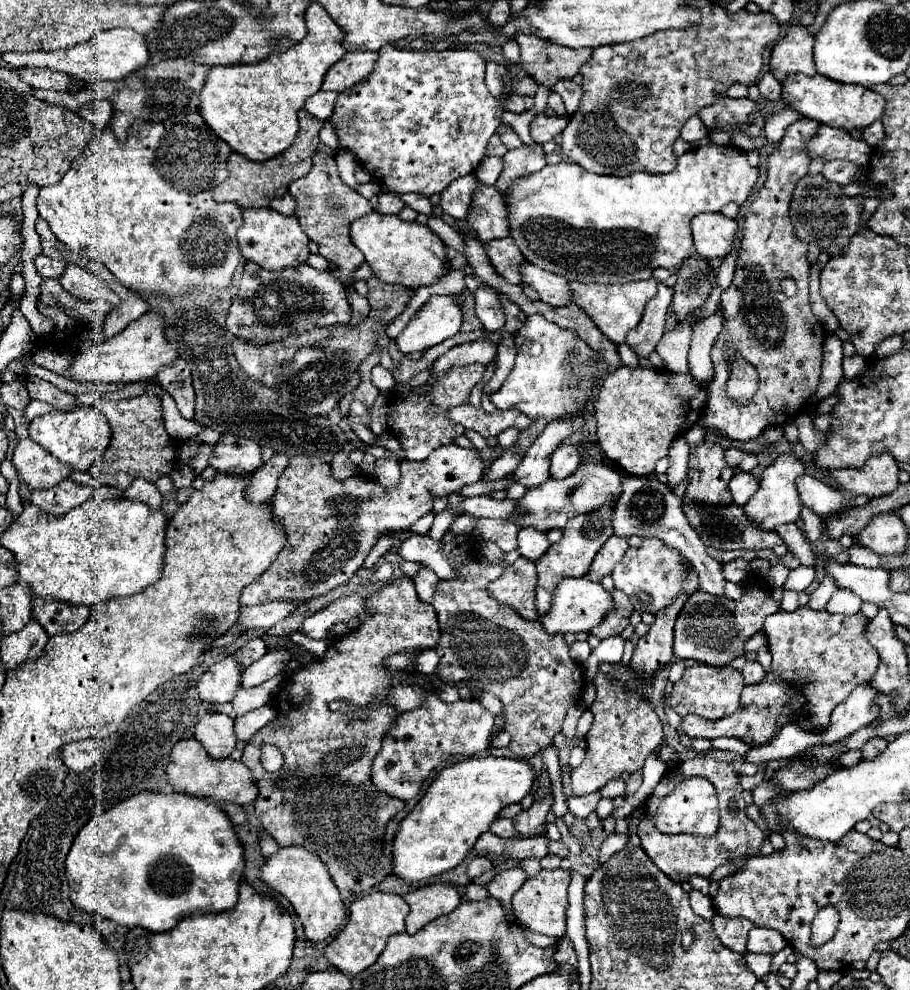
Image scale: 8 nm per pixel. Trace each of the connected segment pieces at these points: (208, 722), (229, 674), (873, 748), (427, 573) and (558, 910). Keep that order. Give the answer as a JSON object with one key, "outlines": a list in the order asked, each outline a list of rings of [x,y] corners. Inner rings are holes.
{"outlines":[[[[205,714],[197,726],[195,726],[195,738],[205,746],[211,758],[221,760],[229,758],[229,754],[235,750],[235,732],[233,732],[233,720],[225,714]]],[[[227,656],[219,660],[217,664],[213,664],[197,682],[199,698],[211,704],[231,702],[239,686],[239,678],[241,678],[239,664],[235,662],[233,656]]],[[[873,738],[861,748],[861,752],[865,758],[875,758],[877,754],[881,754],[885,750],[885,746],[887,746],[887,742],[883,738]]],[[[423,566],[421,572],[413,576],[413,582],[415,582],[415,586],[417,586],[419,598],[429,604],[429,602],[433,600],[435,590],[437,590],[437,582],[439,582],[437,574],[435,574],[431,568],[425,568],[425,566]]],[[[541,870],[537,878],[527,880],[513,896],[513,914],[515,920],[545,936],[561,938],[565,936],[565,910],[567,910],[567,888],[569,888],[569,872],[565,870]]]]}

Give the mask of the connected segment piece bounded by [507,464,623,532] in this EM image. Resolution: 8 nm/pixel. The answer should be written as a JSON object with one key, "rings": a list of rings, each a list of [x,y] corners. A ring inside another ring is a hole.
{"rings":[[[583,464],[577,468],[575,474],[567,476],[565,480],[549,478],[539,488],[527,490],[523,494],[523,498],[517,500],[517,504],[521,504],[521,508],[525,508],[529,512],[529,520],[525,520],[525,524],[517,524],[517,520],[507,520],[507,522],[513,522],[517,528],[533,526],[539,532],[549,532],[553,528],[565,528],[569,518],[591,512],[591,510],[603,506],[611,498],[619,498],[621,480],[623,480],[623,476],[605,464]]]}

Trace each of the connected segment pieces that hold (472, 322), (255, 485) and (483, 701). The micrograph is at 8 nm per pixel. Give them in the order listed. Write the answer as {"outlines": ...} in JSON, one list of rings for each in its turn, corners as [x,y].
{"outlines":[[[[465,290],[465,300],[467,300],[467,308],[465,308],[465,322],[461,326],[461,332],[479,330],[481,322],[475,318],[475,312],[473,312],[473,294],[469,290]]],[[[273,456],[267,464],[263,464],[257,472],[253,472],[253,480],[249,484],[249,490],[245,492],[249,496],[249,500],[253,502],[267,502],[275,488],[277,488],[277,480],[283,474],[283,470],[287,468],[289,458],[287,456]]],[[[481,692],[478,698],[479,703],[493,715],[502,715],[503,706],[501,701],[489,692]]]]}

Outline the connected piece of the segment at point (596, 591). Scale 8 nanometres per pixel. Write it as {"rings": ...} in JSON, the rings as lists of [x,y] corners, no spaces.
{"rings":[[[565,578],[555,588],[553,604],[549,612],[545,612],[545,616],[539,616],[539,622],[549,634],[589,632],[593,626],[597,626],[605,618],[605,614],[611,608],[613,608],[613,598],[599,582],[591,582],[587,578]]]}

